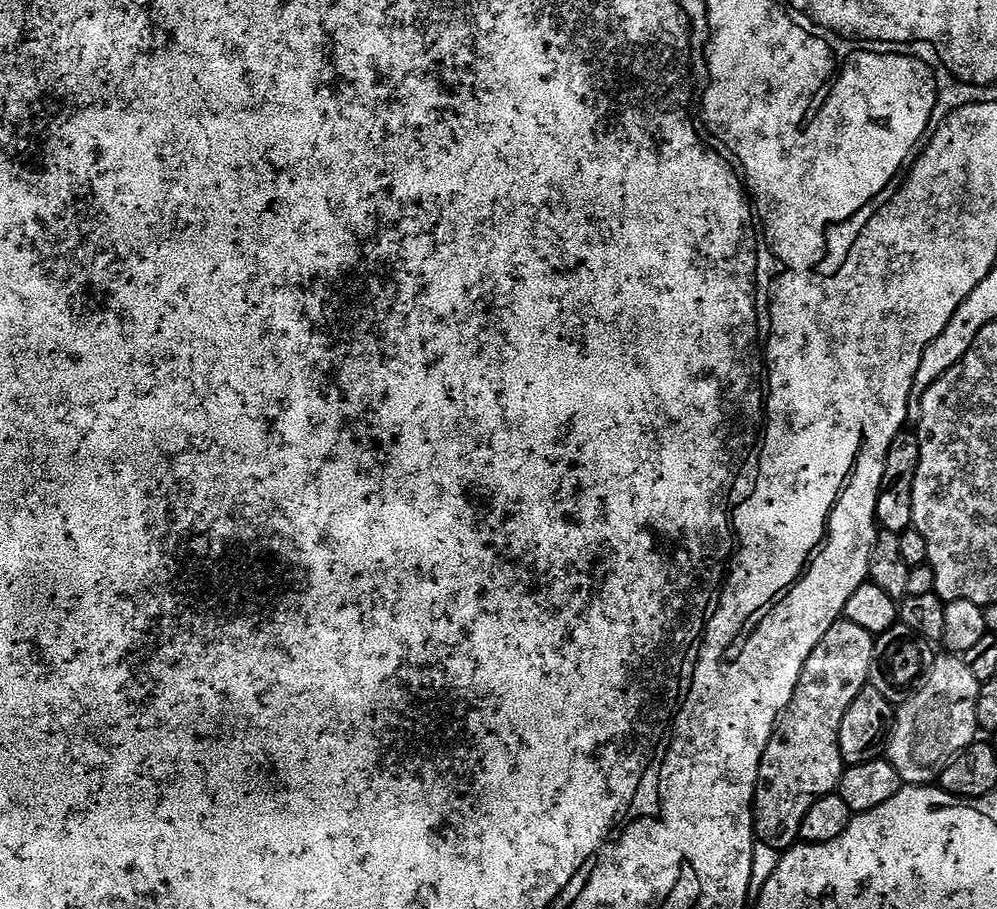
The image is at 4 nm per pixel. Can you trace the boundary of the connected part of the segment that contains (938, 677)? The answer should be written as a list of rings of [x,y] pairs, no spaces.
[[[943,654],[927,665],[918,687],[899,705],[890,728],[886,759],[898,770],[901,781],[908,786],[932,786],[939,781],[946,766],[969,744],[977,739],[976,703],[981,683],[970,674],[969,667],[959,655]]]

